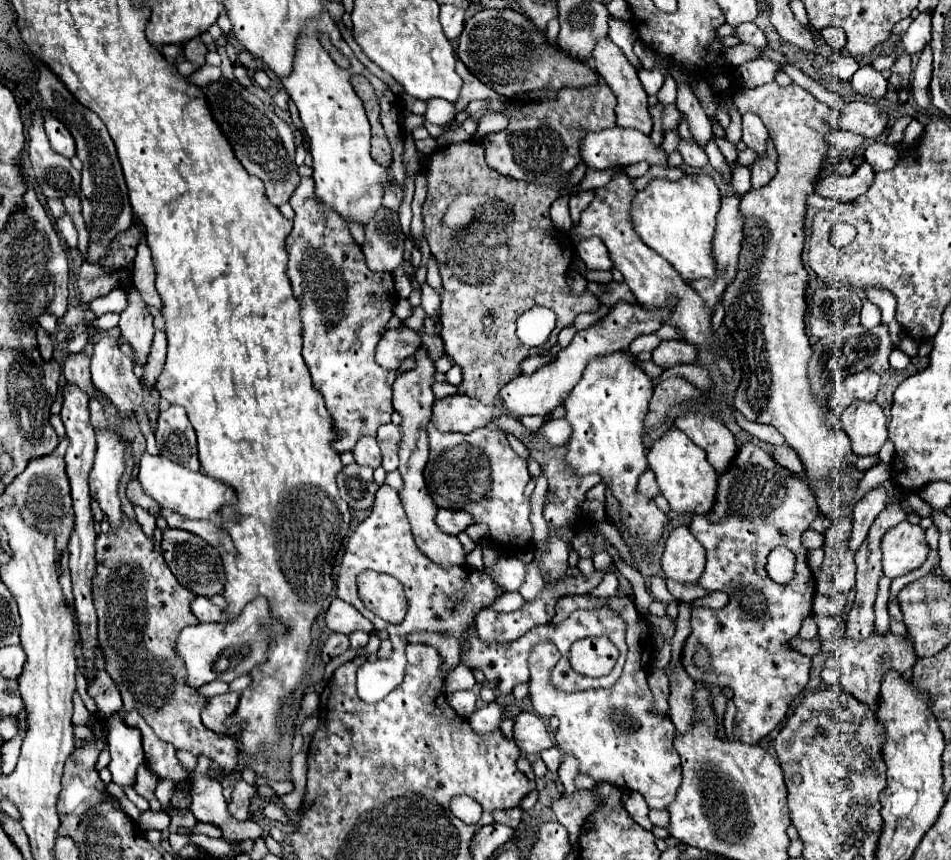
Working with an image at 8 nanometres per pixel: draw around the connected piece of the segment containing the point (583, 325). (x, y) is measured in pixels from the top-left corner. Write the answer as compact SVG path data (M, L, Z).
M601 305L599 309L594 313L581 313L573 322L573 326L578 330L584 330L593 325L597 320L603 318L608 312L610 308Z

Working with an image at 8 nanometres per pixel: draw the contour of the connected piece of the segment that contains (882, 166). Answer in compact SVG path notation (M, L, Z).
M881 142L872 143L864 153L864 160L873 167L875 173L891 170L898 159L897 150Z

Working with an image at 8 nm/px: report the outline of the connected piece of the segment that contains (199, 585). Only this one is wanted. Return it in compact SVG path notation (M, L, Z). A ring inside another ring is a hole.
M165 529L161 549L163 549L163 557L165 557L167 567L173 571L173 575L177 577L177 581L183 587L187 587L195 595L203 595L203 597L213 597L213 595L221 593L223 581L225 581L221 555L205 539L197 537L195 533L183 531L183 529Z

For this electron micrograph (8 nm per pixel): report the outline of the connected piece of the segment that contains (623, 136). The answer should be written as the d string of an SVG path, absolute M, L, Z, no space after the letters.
M613 127L613 129L599 131L599 133L587 133L579 145L579 157L587 169L599 169L599 171L609 169L609 167L625 167L625 165L639 163L639 161L667 167L667 153L661 147L655 147L651 139L643 135L641 131L623 129L623 127Z

